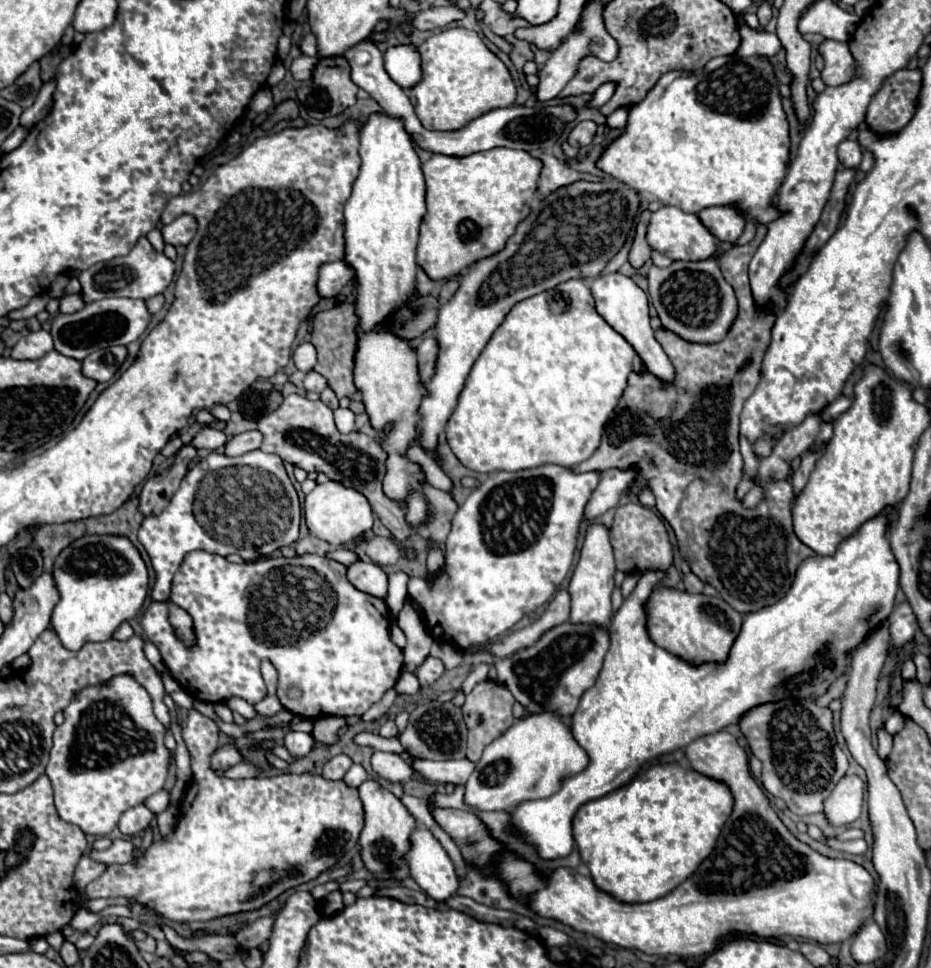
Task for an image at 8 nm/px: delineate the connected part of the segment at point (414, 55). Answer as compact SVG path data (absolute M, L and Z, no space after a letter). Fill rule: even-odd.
M413 45L389 47L387 53L385 53L385 71L403 89L413 87L421 79L419 53L415 51Z

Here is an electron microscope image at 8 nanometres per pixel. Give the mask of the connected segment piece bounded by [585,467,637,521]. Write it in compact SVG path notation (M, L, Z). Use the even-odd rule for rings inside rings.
M637 467L625 469L609 469L601 473L601 481L597 489L593 491L587 507L585 507L585 519L595 519L609 511L611 507L617 507L621 495L637 481Z

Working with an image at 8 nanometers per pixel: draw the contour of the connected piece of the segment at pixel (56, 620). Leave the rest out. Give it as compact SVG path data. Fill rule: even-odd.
M89 535L83 537L69 547L61 551L53 565L53 577L59 585L61 599L55 605L55 611L51 615L51 627L57 631L61 643L77 651L87 641L107 641L111 633L123 623L141 613L143 601L149 593L149 571L145 561L141 559L137 547L127 537L115 537L115 535Z

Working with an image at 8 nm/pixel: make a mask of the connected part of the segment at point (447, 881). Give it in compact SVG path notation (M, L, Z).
M425 827L417 829L409 841L411 851L407 861L411 865L411 877L435 901L447 901L453 897L459 889L459 879L441 843Z

